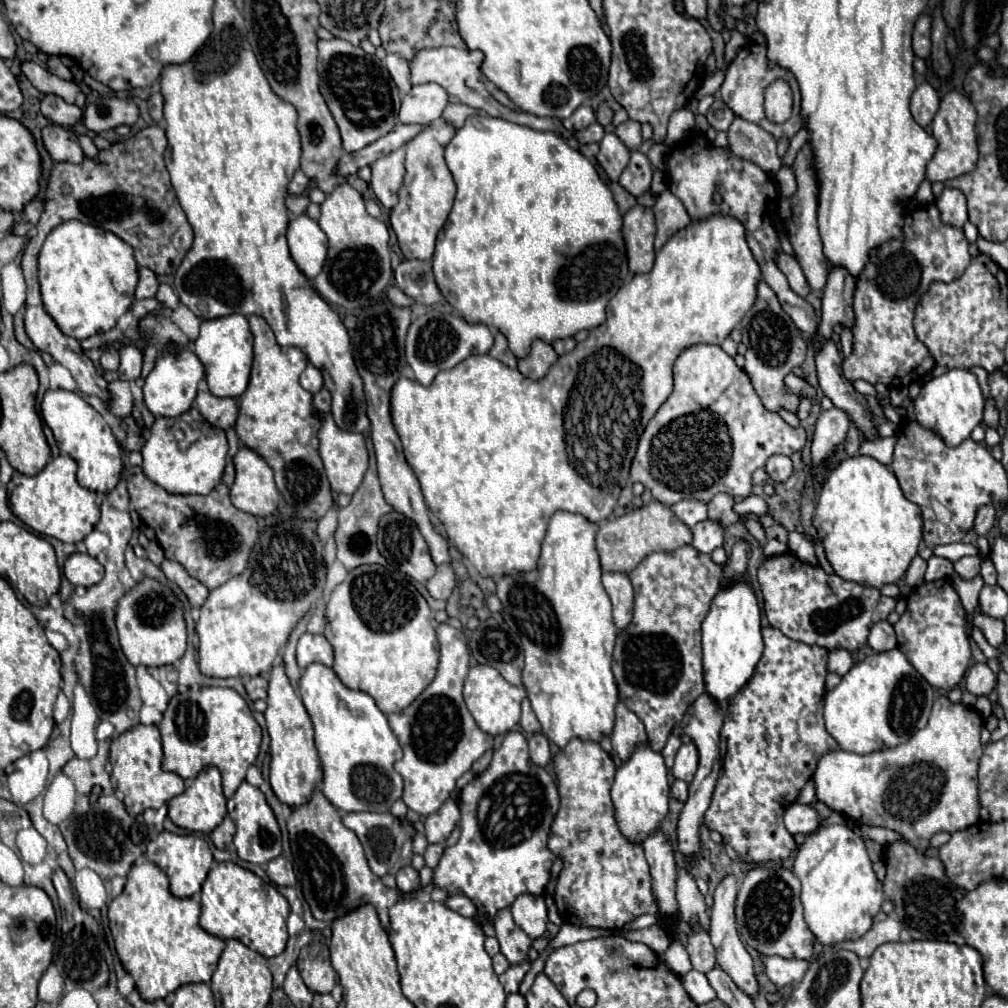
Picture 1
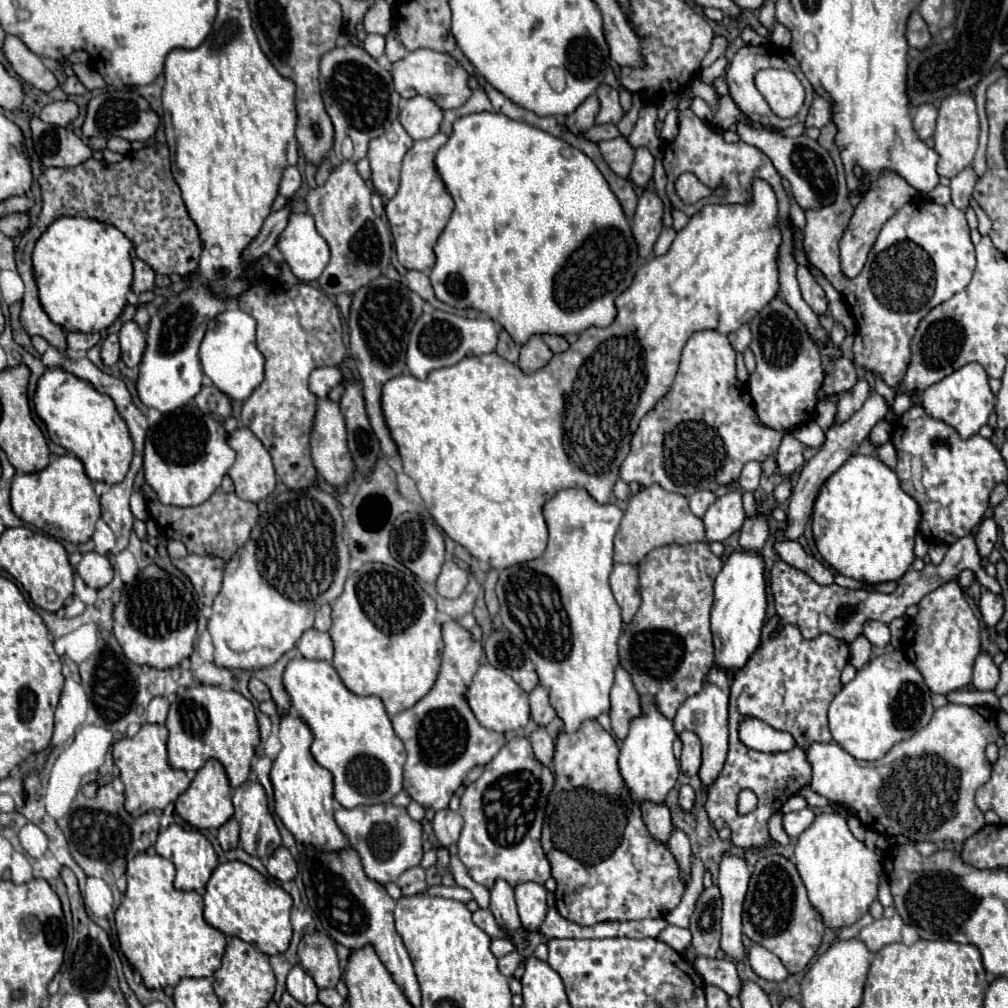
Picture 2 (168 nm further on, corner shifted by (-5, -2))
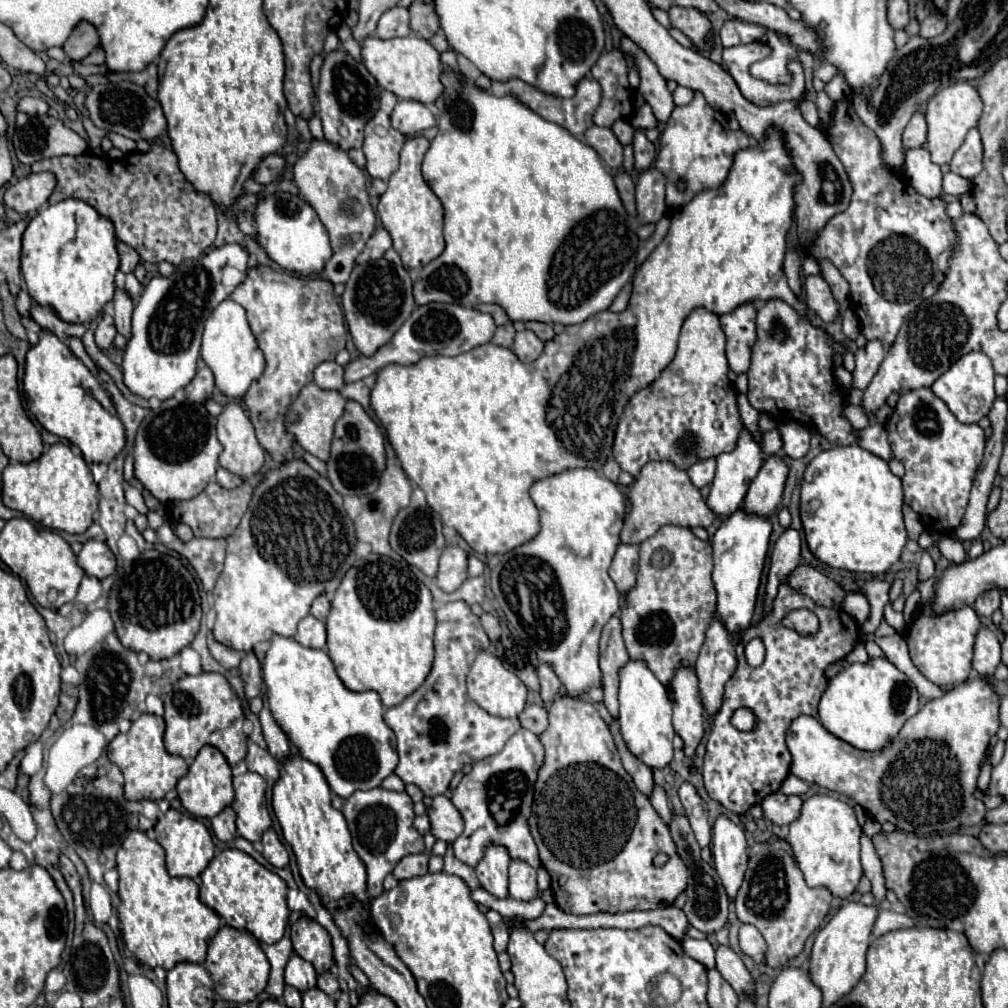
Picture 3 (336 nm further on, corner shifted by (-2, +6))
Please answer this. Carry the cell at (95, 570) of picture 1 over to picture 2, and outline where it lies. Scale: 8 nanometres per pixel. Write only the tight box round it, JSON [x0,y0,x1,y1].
[77,551,113,589]

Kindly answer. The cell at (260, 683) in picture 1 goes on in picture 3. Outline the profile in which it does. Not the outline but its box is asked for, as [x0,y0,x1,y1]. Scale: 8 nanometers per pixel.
[240,651,262,699]

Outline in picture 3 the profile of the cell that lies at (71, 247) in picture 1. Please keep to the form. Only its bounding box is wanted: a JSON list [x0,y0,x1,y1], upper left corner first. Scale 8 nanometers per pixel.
[20,199,118,323]

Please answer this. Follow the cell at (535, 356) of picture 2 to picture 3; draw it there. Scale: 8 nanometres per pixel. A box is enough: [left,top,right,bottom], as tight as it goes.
[512,329,544,361]

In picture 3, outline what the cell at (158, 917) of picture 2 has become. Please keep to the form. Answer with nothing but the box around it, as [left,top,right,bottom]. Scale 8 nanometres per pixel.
[116,831,220,971]

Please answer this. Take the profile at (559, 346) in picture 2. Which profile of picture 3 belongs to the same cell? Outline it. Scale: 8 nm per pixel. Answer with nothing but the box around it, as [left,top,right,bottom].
[524,321,554,341]

